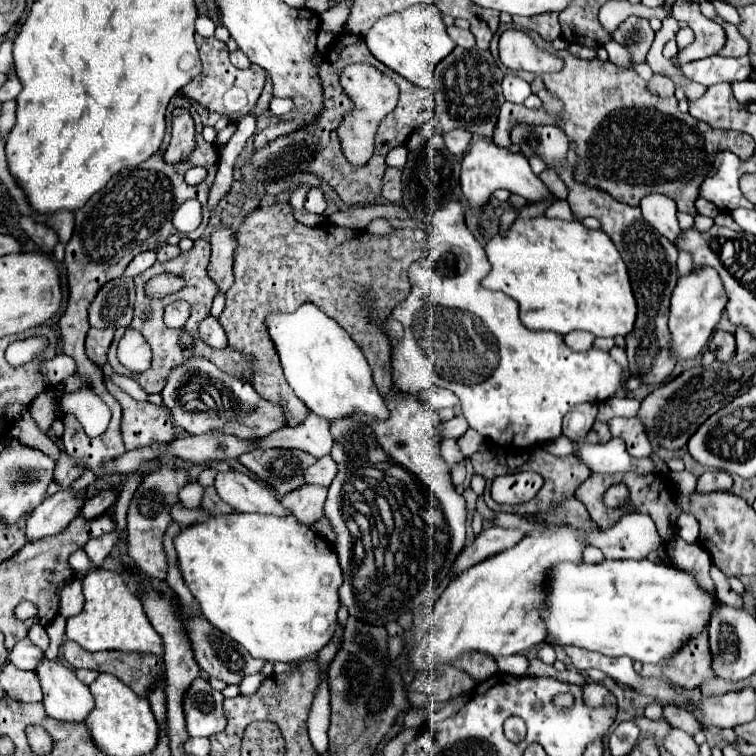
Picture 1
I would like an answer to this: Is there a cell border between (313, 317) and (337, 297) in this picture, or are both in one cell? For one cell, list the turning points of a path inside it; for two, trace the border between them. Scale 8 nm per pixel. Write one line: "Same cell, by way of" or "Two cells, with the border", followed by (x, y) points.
Two cells, with the border (274, 312), (291, 313), (301, 304), (312, 302), (322, 309), (329, 318), (333, 318), (335, 322), (338, 322), (339, 326), (344, 328), (351, 338)

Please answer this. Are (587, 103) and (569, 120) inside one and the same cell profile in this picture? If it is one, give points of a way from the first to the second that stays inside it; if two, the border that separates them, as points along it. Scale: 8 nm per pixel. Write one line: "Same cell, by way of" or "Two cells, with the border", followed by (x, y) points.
Same cell, by way of (580, 114)

